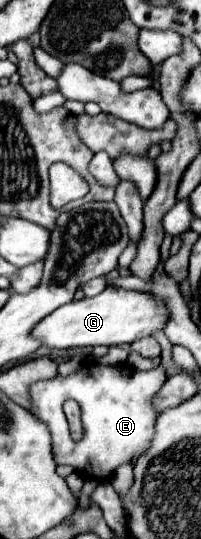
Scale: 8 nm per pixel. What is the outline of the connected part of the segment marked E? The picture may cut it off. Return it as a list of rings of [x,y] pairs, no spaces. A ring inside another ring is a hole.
[[[85,362],[69,376],[57,374],[55,378],[33,382],[31,402],[35,408],[31,408],[31,412],[49,428],[57,464],[73,466],[75,472],[87,474],[89,478],[97,476],[99,482],[105,482],[119,466],[129,464],[149,448],[157,420],[153,398],[165,380],[167,374],[161,364],[153,370],[137,370],[129,362],[123,362],[121,366]],[[69,398],[81,406],[83,438],[77,442],[71,440],[69,424],[63,414],[63,402]]]

